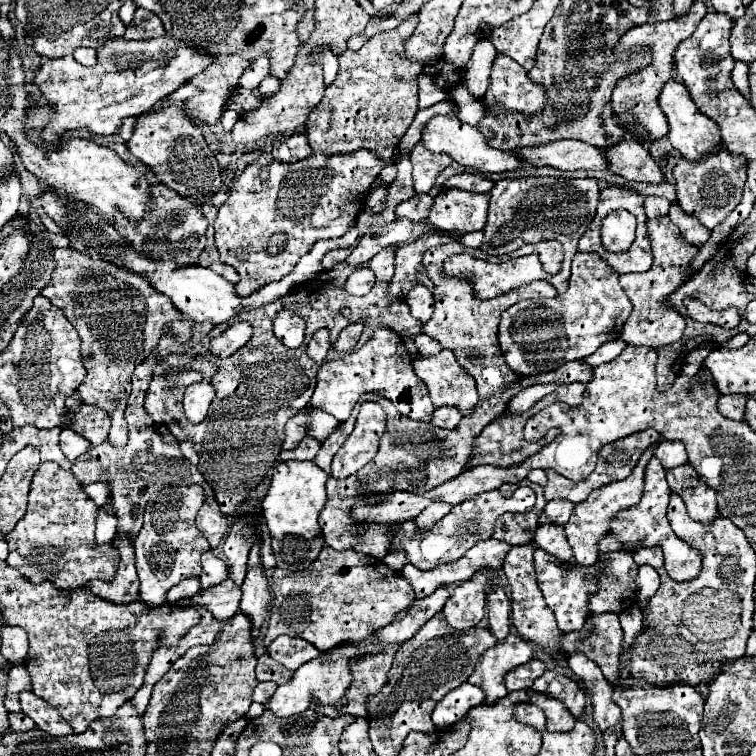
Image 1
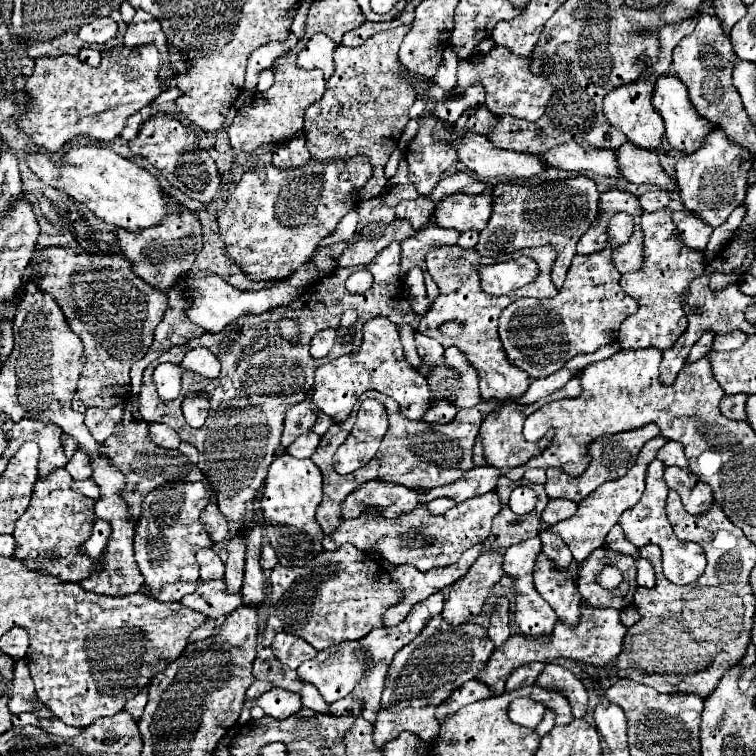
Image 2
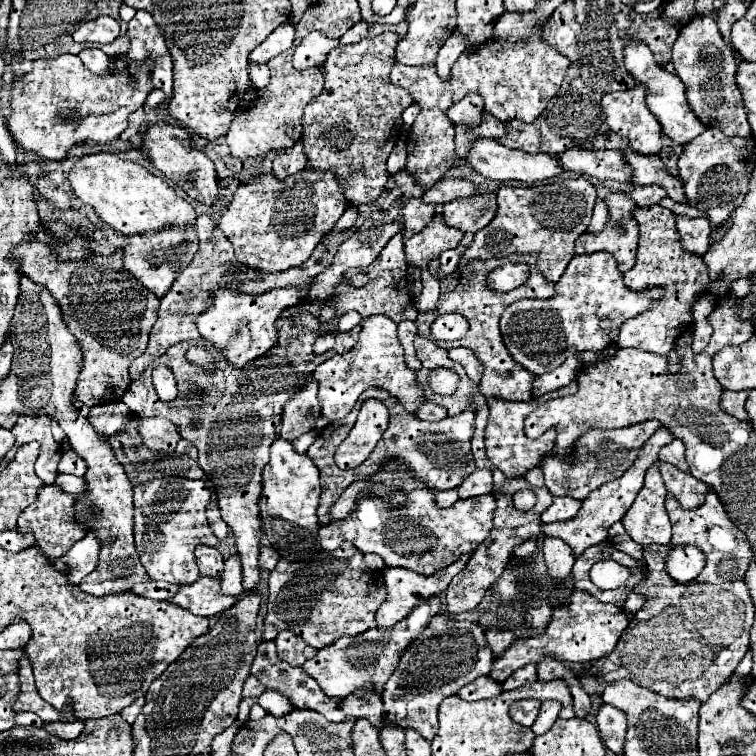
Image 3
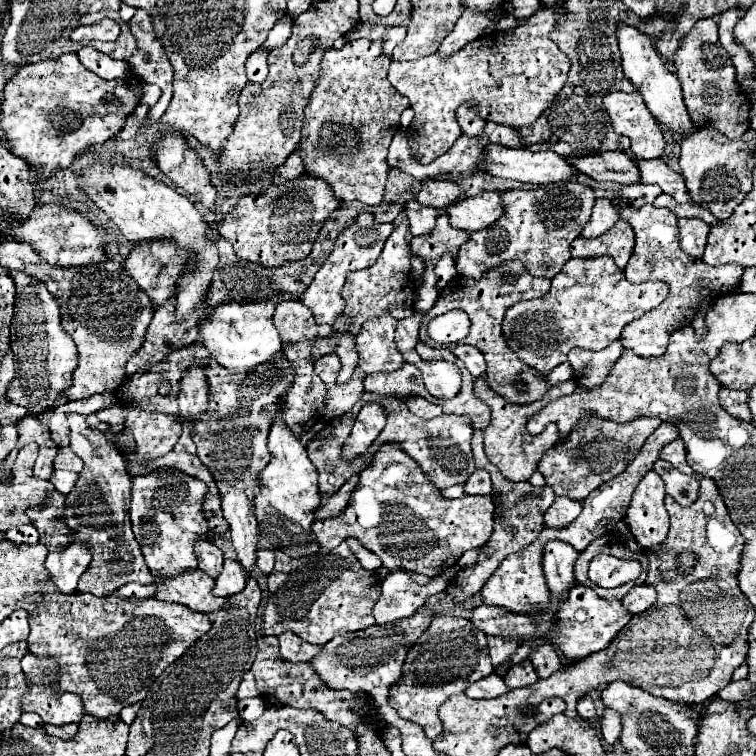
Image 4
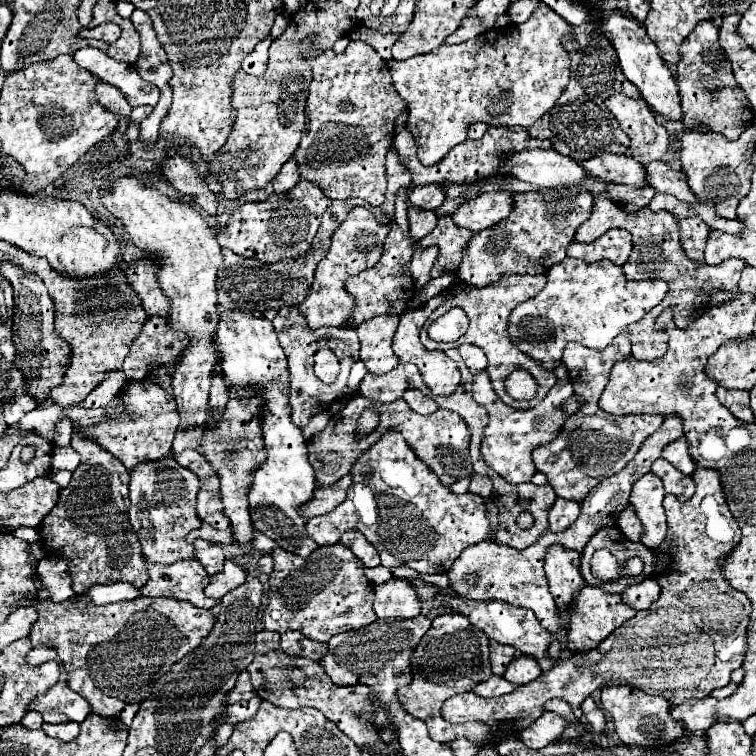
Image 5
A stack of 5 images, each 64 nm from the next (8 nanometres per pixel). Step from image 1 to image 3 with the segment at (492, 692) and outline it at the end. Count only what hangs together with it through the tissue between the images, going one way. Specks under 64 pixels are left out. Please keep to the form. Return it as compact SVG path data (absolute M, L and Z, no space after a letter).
M574 590L570 600L572 600L570 606L554 608L554 618L550 620L546 632L534 638L522 638L522 636L516 638L514 646L510 646L506 654L500 654L498 658L494 658L494 664L488 676L494 678L498 684L502 684L516 668L530 662L540 662L546 656L552 656L560 662L594 662L598 658L608 656L616 648L620 634L628 626L628 620L622 608L614 604L606 606L582 590Z

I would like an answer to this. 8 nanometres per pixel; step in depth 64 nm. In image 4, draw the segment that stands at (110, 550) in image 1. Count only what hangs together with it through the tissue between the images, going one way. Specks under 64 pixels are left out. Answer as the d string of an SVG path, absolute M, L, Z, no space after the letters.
M52 490L46 494L46 502L42 506L34 506L26 512L26 516L32 520L32 526L36 526L40 534L40 542L50 552L60 552L70 544L70 530L66 530L66 522L62 522L66 508L64 500L64 494Z

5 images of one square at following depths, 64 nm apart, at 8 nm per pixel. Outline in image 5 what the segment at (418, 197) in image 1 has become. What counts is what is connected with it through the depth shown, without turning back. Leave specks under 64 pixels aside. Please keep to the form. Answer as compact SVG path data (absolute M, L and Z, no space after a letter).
M410 206L408 208L408 222L410 222L410 236L416 242L434 230L438 218L432 210L422 210L422 208Z

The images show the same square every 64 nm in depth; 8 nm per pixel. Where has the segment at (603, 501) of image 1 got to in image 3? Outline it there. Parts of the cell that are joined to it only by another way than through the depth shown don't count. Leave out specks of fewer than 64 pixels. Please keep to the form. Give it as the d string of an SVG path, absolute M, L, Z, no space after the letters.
M660 428L658 434L654 434L638 452L636 462L632 464L630 470L626 470L626 474L622 478L616 478L614 482L606 482L606 486L600 486L598 490L594 490L594 494L590 494L590 498L586 498L576 514L576 518L566 520L566 522L556 522L556 524L544 524L542 526L542 536L554 536L554 538L562 538L566 544L572 546L574 556L582 556L582 552L590 546L596 546L598 542L604 542L608 536L608 530L614 522L618 522L626 510L634 504L634 498L638 496L638 490L642 488L644 482L644 474L646 470L658 460L658 450L662 446L666 446L672 440L672 436L668 434L666 428Z

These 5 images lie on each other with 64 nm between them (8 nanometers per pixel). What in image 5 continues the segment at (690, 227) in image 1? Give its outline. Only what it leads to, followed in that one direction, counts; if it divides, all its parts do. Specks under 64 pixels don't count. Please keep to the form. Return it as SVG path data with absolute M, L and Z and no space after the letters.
M700 218L680 220L680 242L690 260L702 260L702 250L706 246L710 228Z

